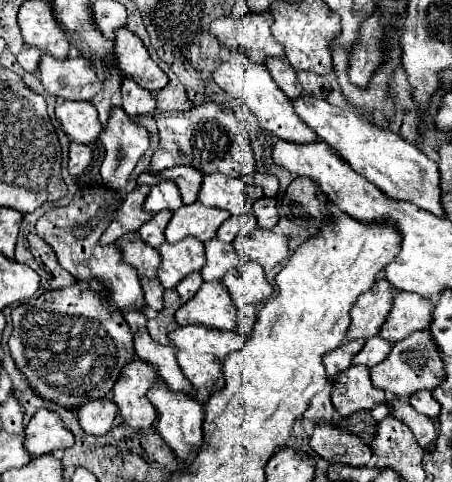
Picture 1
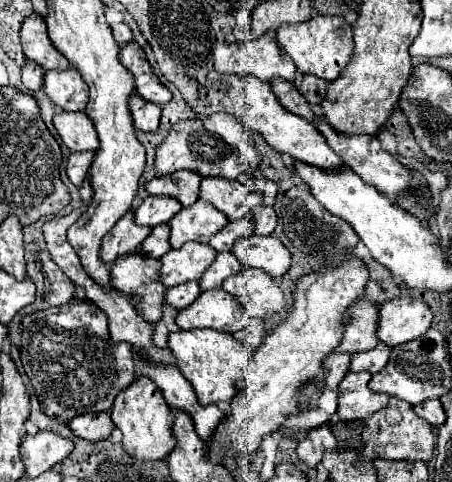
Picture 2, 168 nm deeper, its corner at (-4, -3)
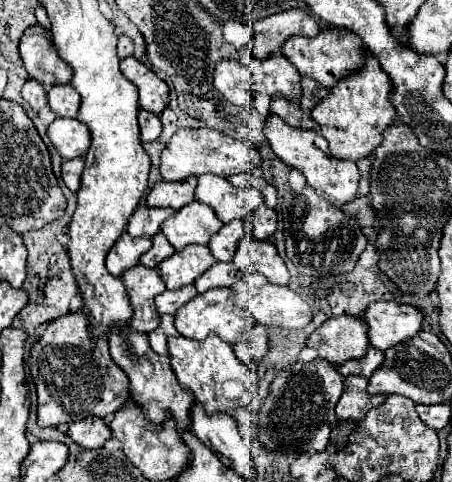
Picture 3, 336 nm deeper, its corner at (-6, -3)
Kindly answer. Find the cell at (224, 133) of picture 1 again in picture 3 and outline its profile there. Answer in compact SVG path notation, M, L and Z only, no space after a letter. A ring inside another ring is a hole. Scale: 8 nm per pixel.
M190 128L190 130L178 130L172 136L170 144L162 152L160 172L162 172L162 178L170 180L170 182L184 180L188 176L200 176L200 174L206 174L206 172L228 178L232 174L252 172L260 164L262 164L262 158L258 154L258 150L254 148L254 144L234 140L234 138L230 138L222 132L216 132L216 130L208 130L208 128L192 130Z

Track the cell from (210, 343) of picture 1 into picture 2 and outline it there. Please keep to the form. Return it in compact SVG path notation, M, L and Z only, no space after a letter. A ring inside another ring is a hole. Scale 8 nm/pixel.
M180 330L170 334L168 346L176 358L176 366L184 372L186 380L194 386L202 406L230 400L234 396L234 382L242 378L244 364L252 358L252 348L242 346L232 334L218 330Z

